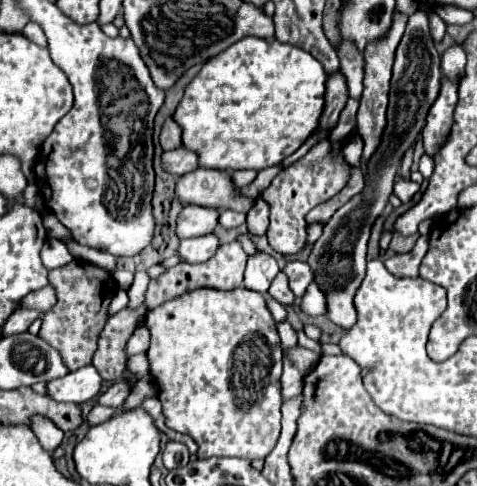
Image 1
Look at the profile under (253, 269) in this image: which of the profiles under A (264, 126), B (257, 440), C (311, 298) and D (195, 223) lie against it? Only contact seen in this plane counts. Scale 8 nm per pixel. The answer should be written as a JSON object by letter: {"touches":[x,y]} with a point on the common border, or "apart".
{"A":"apart","B":{"touches":[252,290]},"C":"apart","D":"apart"}

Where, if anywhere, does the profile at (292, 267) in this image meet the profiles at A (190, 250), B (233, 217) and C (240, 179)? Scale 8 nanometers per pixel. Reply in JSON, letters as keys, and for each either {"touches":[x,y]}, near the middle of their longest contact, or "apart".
{"A":"apart","B":"apart","C":"apart"}

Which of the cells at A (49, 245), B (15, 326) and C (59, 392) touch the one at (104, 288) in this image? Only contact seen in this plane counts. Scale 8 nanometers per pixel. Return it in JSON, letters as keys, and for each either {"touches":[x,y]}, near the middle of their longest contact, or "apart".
{"A":{"touches":[62,264]},"B":{"touches":[32,309]},"C":{"touches":[79,367]}}

